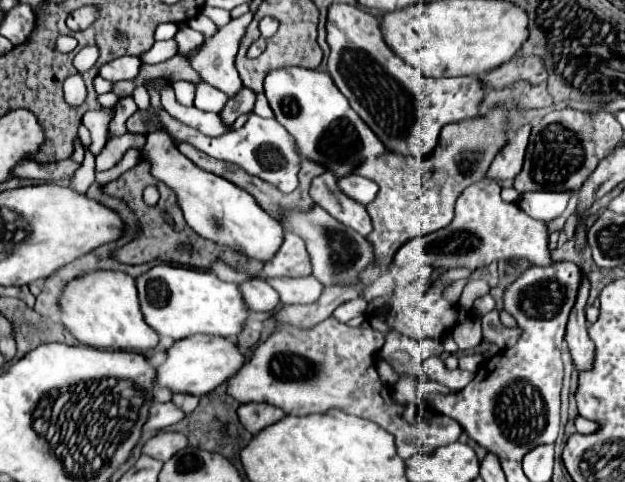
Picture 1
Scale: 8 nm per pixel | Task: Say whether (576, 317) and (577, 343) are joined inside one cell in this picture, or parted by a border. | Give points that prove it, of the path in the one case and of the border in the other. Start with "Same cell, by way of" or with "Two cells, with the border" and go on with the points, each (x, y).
Same cell, by way of (574, 330)

